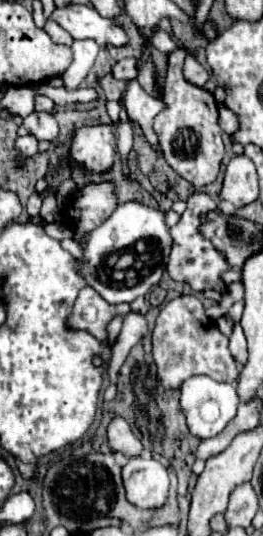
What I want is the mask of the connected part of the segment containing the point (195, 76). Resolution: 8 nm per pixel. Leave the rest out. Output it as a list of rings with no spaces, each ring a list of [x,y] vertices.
[[[187,56],[187,58],[185,58],[183,72],[187,72],[185,78],[187,78],[191,84],[195,84],[195,86],[205,86],[205,82],[211,78],[211,74],[197,62],[195,56]]]

